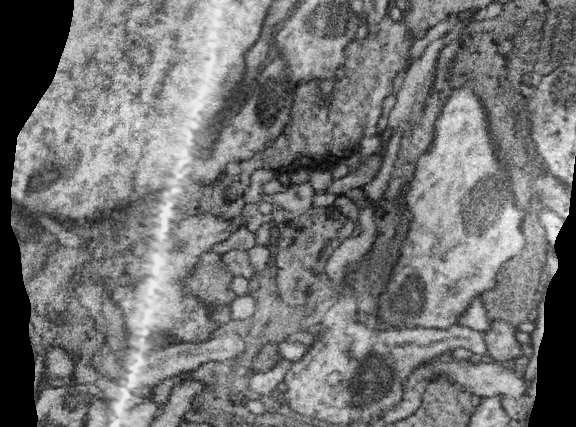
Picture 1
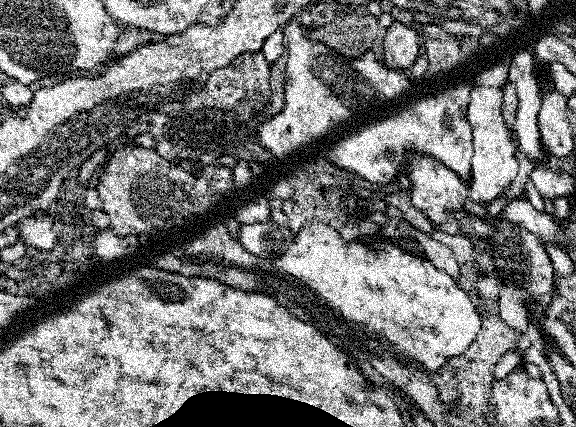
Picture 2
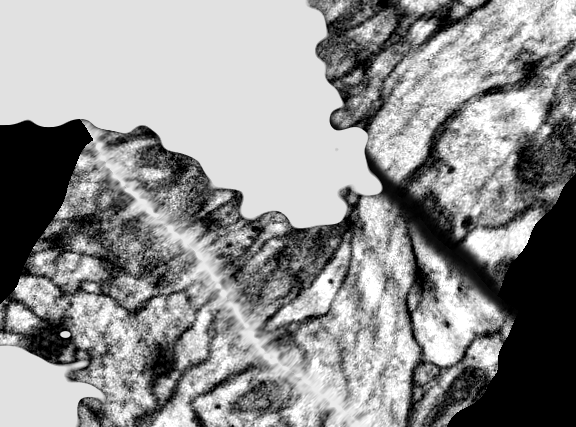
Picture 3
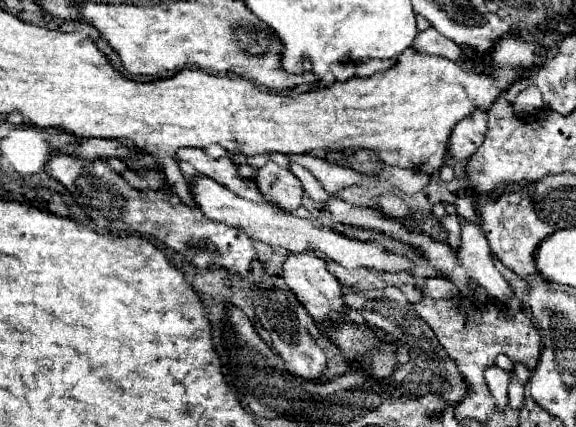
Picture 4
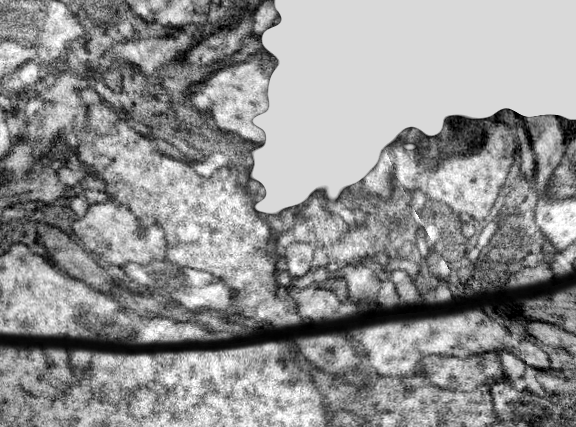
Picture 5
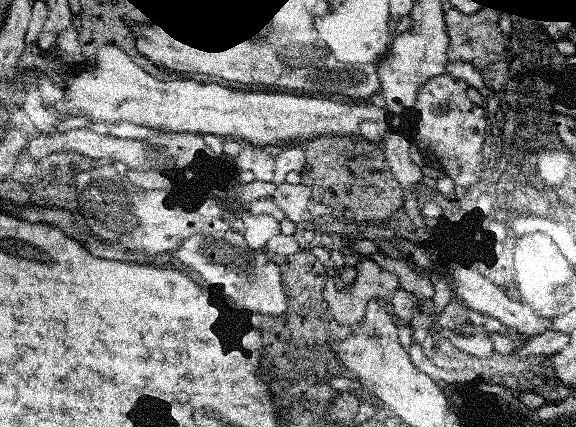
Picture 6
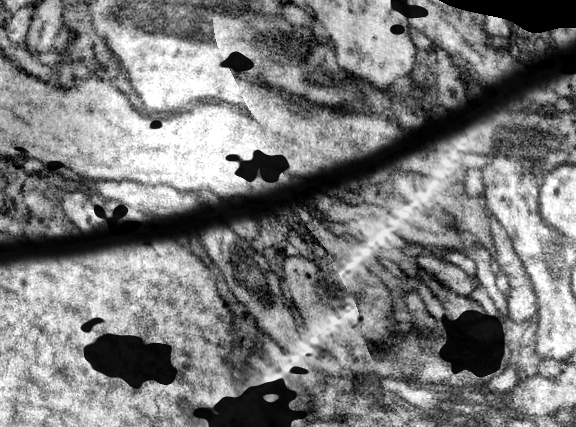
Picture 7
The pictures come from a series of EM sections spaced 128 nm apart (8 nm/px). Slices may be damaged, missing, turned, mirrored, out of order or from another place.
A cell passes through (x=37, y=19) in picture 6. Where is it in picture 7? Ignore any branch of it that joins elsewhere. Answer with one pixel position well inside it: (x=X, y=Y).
(x=48, y=19)

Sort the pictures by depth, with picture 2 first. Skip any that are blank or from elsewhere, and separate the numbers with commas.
2, 5, 1, 6, 7, 4, 3

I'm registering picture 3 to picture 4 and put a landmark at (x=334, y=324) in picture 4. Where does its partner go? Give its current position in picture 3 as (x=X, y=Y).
(x=181, y=199)

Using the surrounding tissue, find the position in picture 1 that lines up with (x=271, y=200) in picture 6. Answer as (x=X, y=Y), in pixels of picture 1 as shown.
(x=305, y=178)

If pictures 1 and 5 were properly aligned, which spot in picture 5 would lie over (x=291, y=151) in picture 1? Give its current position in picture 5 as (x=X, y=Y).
(x=250, y=265)

